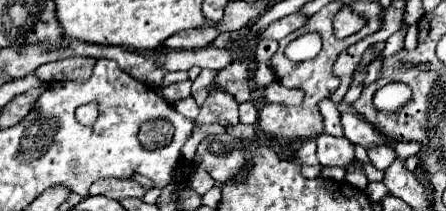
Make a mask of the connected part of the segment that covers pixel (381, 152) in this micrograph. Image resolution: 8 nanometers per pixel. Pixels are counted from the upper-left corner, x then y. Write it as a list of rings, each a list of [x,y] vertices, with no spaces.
[[[388,144],[370,147],[367,154],[372,165],[378,170],[385,170],[395,159],[394,148]]]

